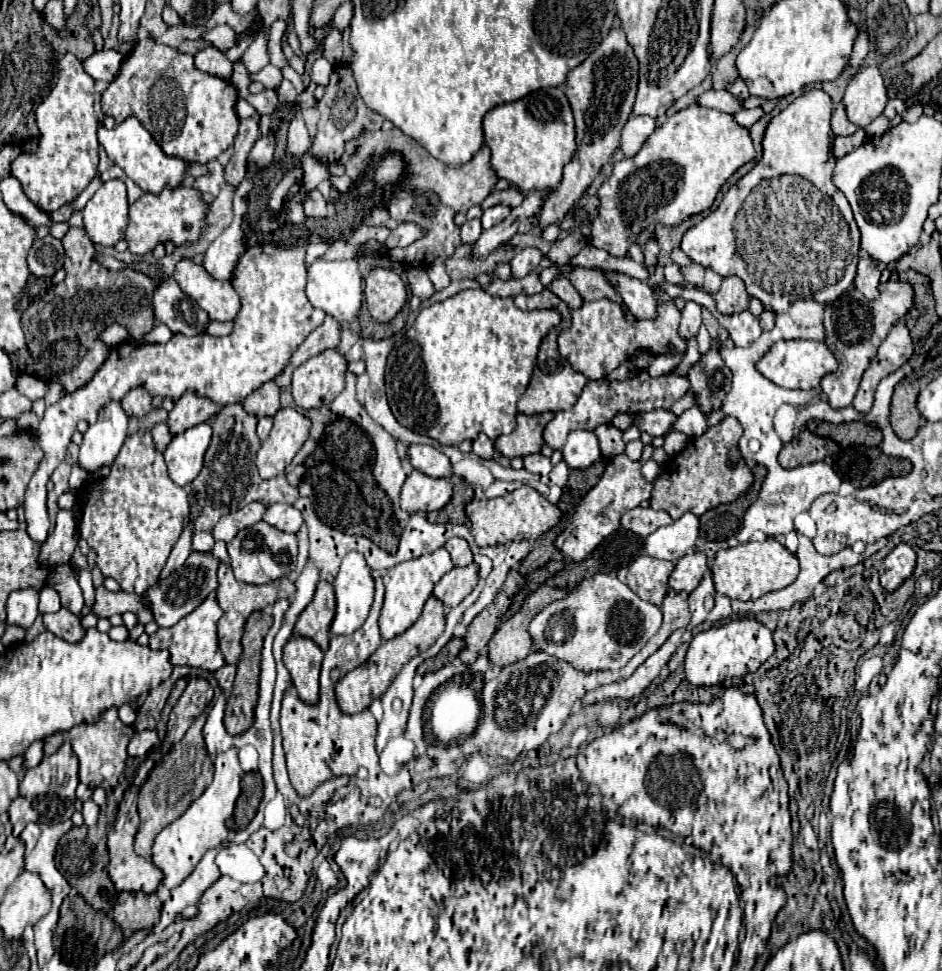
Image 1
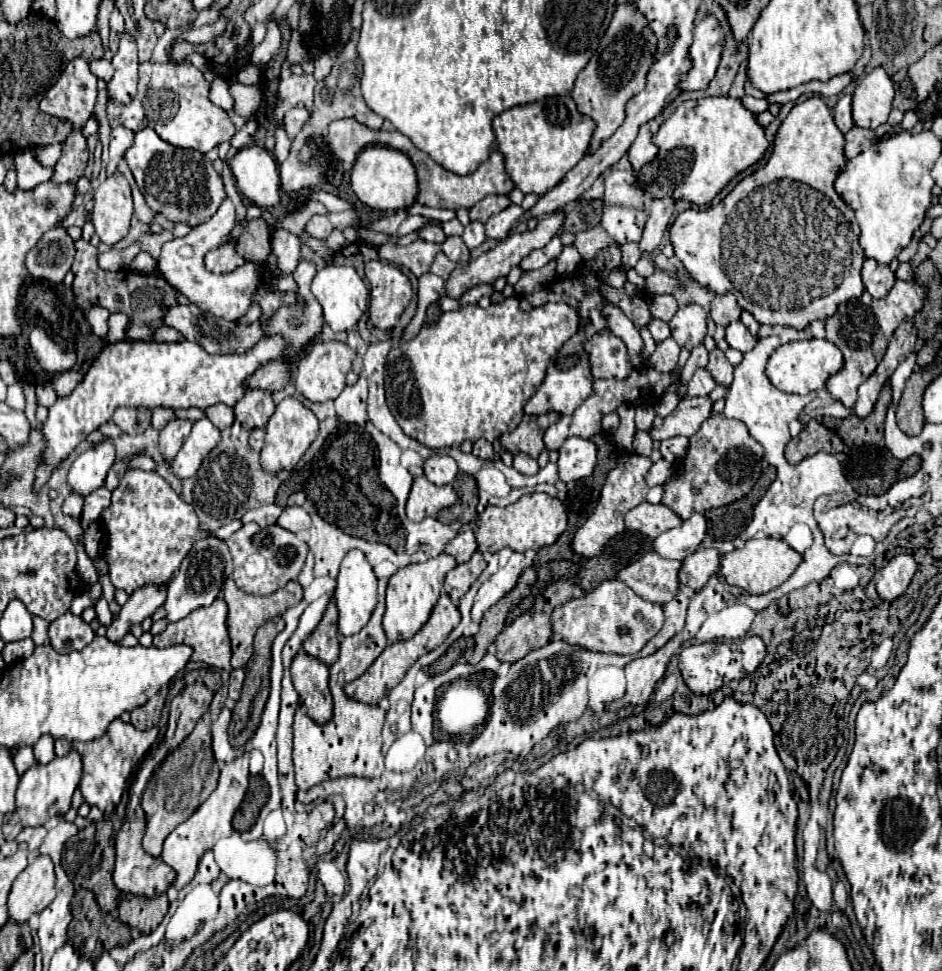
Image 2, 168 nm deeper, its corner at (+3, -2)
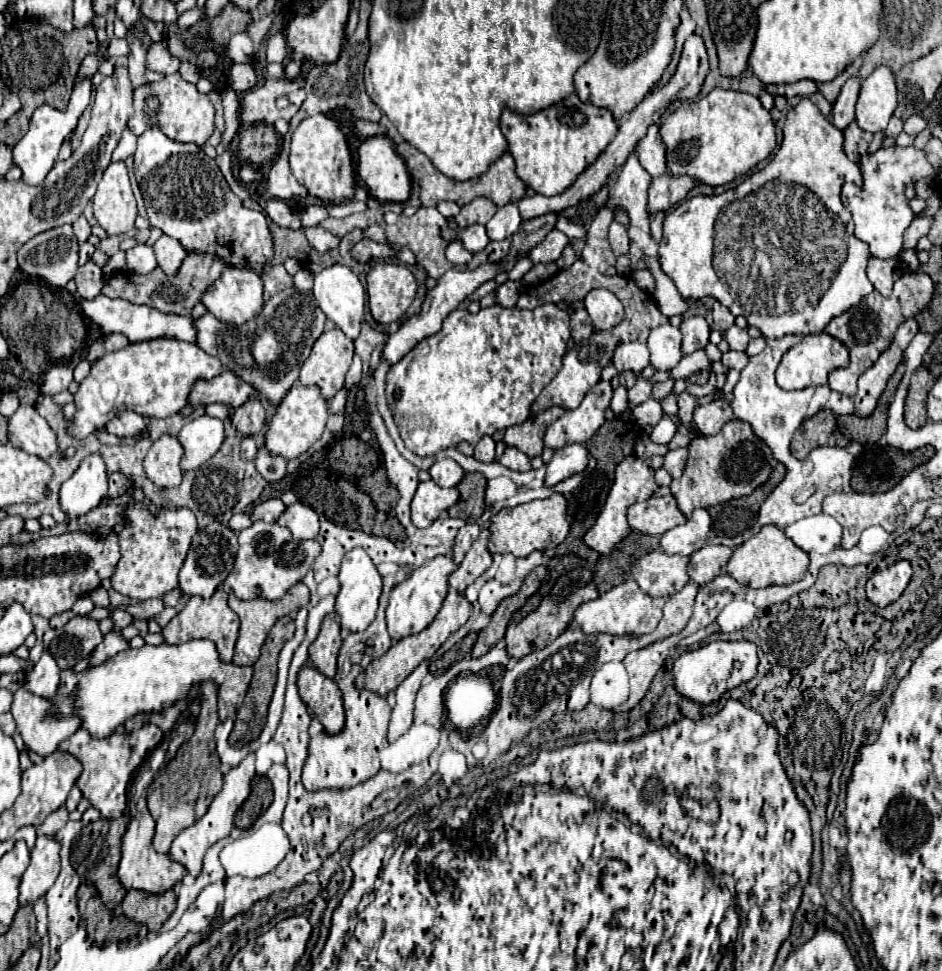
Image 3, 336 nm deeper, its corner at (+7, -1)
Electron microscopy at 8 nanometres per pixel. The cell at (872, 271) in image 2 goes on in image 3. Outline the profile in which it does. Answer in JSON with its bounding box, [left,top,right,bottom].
[867,258,905,296]

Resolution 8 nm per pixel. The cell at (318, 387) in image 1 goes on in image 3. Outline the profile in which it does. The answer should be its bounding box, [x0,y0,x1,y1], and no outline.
[301,328,353,398]

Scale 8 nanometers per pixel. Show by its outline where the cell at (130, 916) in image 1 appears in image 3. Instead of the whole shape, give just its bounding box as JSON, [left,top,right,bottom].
[123,890,175,930]

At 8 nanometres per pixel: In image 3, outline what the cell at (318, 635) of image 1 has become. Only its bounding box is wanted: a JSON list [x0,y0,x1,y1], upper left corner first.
[309,616,343,678]

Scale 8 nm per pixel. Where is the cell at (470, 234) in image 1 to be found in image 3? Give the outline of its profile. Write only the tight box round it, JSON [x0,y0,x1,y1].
[461,224,489,254]

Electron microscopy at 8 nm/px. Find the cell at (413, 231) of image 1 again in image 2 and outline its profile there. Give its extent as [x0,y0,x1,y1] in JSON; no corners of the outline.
[417,225,445,243]

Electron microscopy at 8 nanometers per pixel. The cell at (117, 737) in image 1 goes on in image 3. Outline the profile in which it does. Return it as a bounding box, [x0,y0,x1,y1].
[59,724,163,818]

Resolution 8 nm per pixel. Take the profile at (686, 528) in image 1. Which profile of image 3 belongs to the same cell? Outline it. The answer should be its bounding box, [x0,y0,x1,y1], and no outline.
[661,508,711,556]

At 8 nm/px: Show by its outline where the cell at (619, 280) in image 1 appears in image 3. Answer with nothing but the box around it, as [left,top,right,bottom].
[647,324,681,372]

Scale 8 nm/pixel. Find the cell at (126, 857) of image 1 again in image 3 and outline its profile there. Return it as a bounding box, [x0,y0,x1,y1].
[117,796,187,894]

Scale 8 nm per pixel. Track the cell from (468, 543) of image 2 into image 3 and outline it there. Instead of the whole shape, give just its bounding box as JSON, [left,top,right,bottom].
[453,522,481,564]

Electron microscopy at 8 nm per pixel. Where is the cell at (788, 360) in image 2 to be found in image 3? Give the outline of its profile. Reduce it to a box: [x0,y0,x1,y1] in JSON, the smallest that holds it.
[777,332,849,390]

